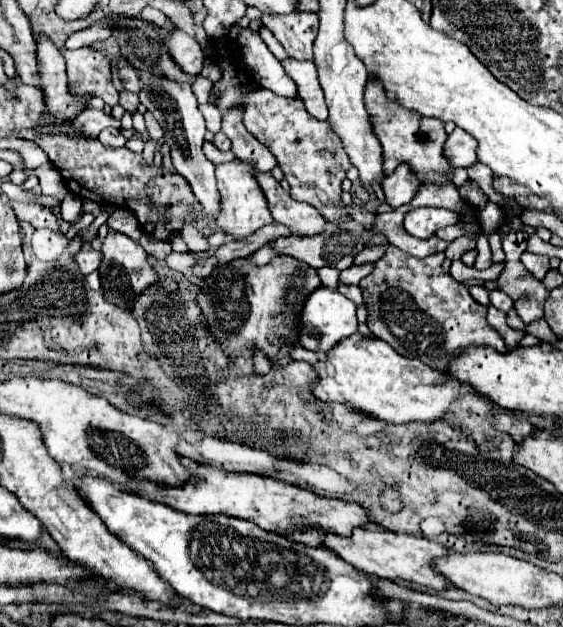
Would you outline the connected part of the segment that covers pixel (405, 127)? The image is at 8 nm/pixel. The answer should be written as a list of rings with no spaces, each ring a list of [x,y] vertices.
[[[370,79],[366,83],[366,111],[370,115],[374,133],[382,143],[386,175],[390,175],[400,163],[410,163],[410,167],[414,169],[414,173],[422,183],[438,183],[438,185],[448,183],[446,173],[452,171],[452,167],[446,163],[446,157],[442,155],[446,131],[440,119],[422,117],[416,111],[408,111],[402,105],[390,101],[386,97],[382,83],[378,83],[376,79]]]

